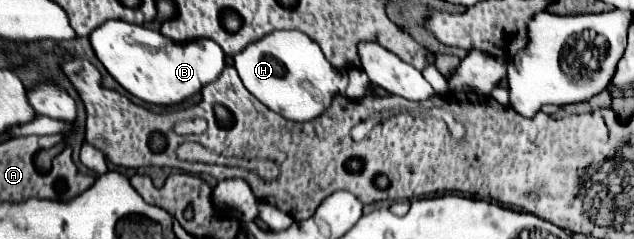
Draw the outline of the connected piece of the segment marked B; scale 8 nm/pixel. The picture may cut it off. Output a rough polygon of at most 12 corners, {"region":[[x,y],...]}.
{"region":[[110,19],[90,35],[134,97],[178,105],[224,71],[208,39]]}

